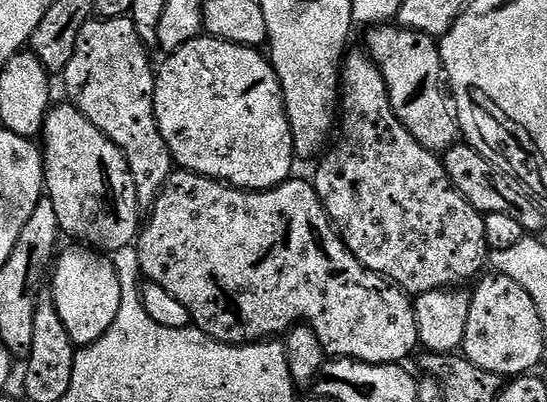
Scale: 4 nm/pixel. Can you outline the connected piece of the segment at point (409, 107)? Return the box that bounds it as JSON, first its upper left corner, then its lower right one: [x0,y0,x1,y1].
[363,24,458,152]

